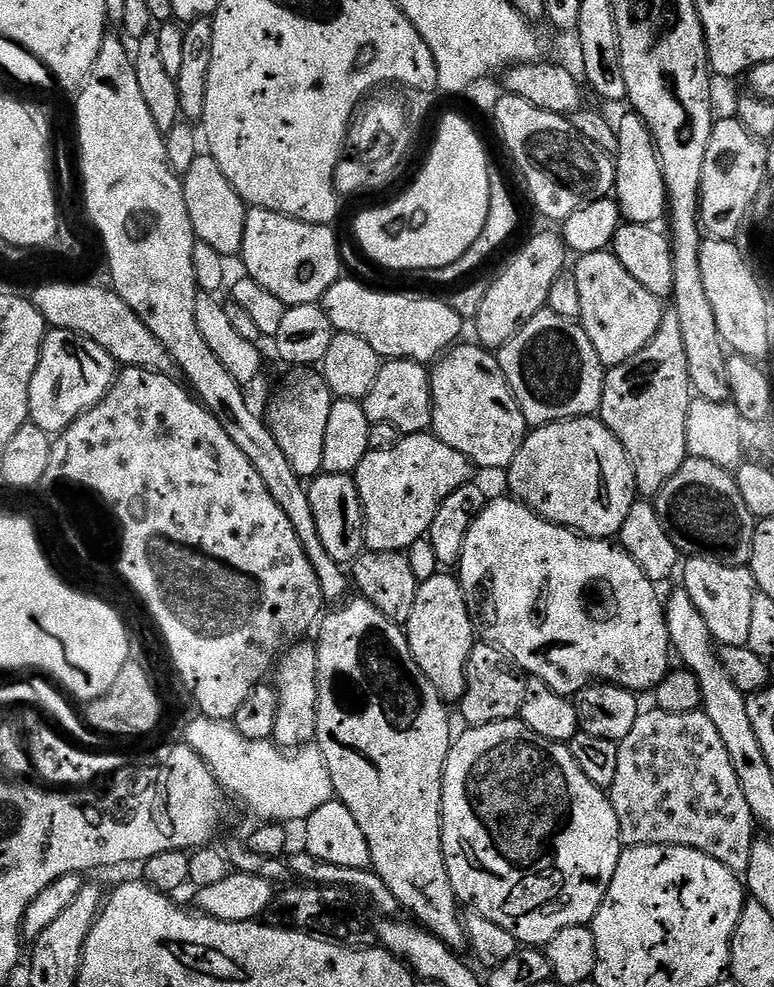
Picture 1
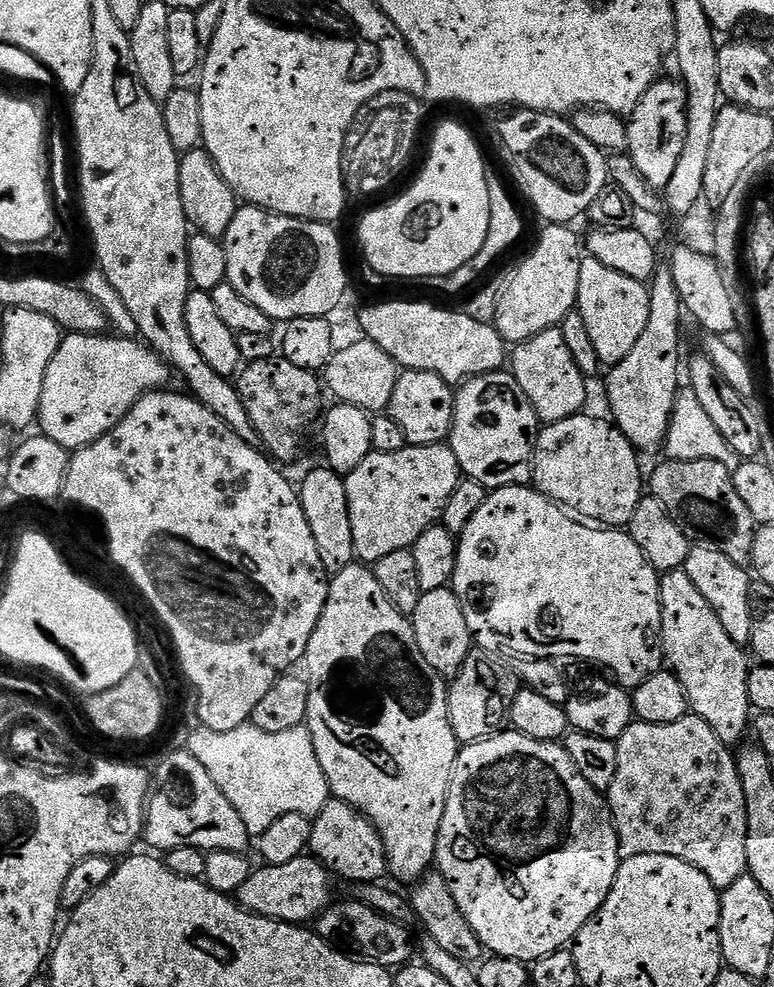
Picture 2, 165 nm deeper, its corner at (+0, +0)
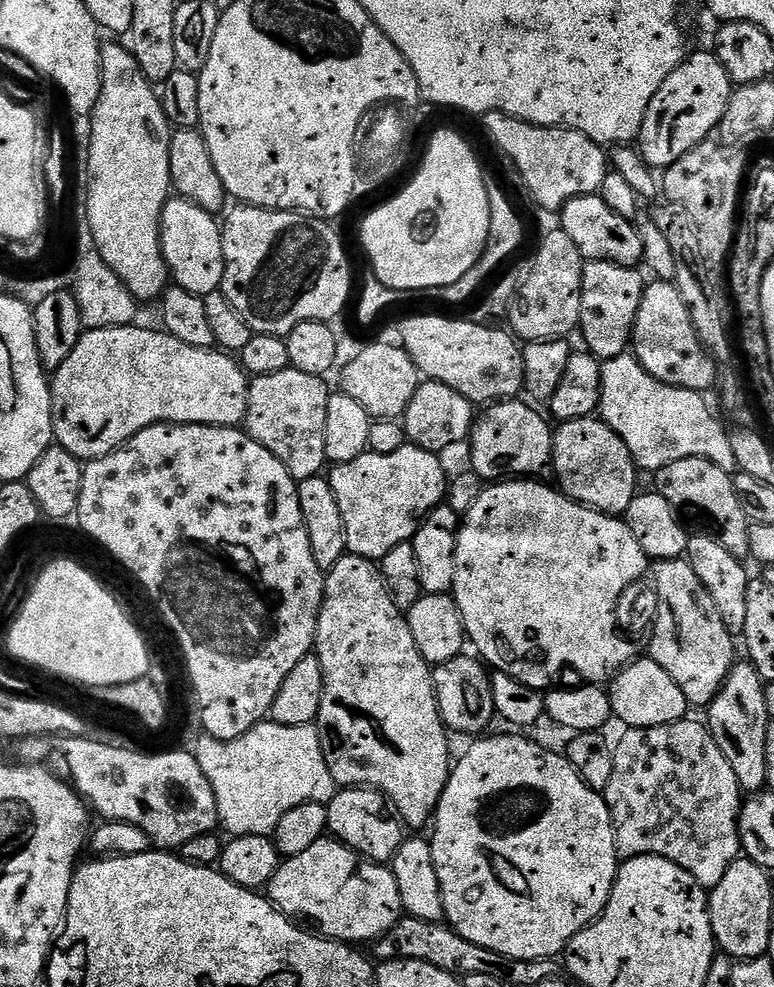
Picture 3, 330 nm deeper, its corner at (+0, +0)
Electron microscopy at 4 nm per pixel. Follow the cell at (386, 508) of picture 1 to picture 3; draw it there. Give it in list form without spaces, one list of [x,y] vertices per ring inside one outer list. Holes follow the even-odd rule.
[[[405,443],[403,448],[394,450],[394,454],[378,454],[371,450],[364,452],[358,458],[354,458],[345,464],[335,465],[331,470],[330,483],[334,490],[334,498],[338,498],[338,510],[342,510],[342,522],[344,523],[344,533],[346,534],[346,542],[348,543],[347,551],[353,556],[361,556],[373,562],[379,562],[383,556],[390,554],[390,550],[394,550],[394,546],[406,544],[411,541],[412,536],[420,529],[420,521],[432,511],[433,508],[441,507],[442,501],[445,499],[448,485],[450,483],[449,473],[444,473],[444,464],[439,455],[435,452],[427,452],[416,445]]]

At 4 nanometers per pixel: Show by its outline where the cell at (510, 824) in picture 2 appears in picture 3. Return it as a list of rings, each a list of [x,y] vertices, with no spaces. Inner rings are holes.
[[[512,734],[516,736],[492,736],[485,735],[483,738],[476,738],[471,741],[472,744],[464,752],[464,757],[459,761],[455,761],[454,767],[449,775],[448,784],[444,788],[444,793],[440,799],[440,805],[436,807],[436,815],[434,817],[434,825],[436,829],[430,833],[432,849],[434,850],[434,866],[438,870],[438,882],[442,890],[442,902],[444,903],[444,920],[454,929],[462,938],[466,938],[470,942],[474,942],[474,946],[482,946],[486,950],[494,950],[498,954],[506,954],[506,958],[518,958],[519,960],[547,960],[556,958],[563,953],[566,945],[577,936],[581,930],[587,928],[593,920],[600,919],[600,913],[604,911],[608,905],[608,899],[612,896],[612,887],[616,881],[616,869],[618,867],[618,853],[616,850],[616,831],[614,830],[614,822],[612,815],[608,809],[608,803],[599,792],[595,792],[589,784],[584,781],[578,774],[578,770],[574,770],[574,766],[568,761],[567,755],[551,752],[548,748],[543,748],[540,744],[535,744],[532,740],[527,740],[527,735]]]

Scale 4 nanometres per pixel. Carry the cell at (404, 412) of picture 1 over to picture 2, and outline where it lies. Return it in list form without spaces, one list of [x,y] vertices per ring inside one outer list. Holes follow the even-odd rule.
[[[404,370],[398,382],[394,382],[394,394],[390,394],[386,415],[402,426],[409,445],[419,446],[442,444],[451,437],[455,409],[456,394],[449,381],[426,370]]]

